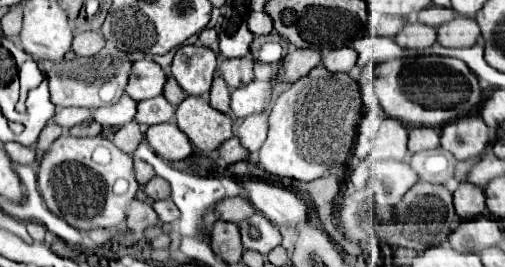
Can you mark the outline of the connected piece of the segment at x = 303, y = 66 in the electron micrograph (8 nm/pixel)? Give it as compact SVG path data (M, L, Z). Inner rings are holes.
M296 49L292 55L284 57L284 81L294 83L308 75L314 67L322 63L322 55L316 49Z

